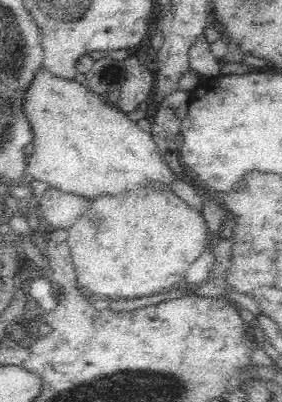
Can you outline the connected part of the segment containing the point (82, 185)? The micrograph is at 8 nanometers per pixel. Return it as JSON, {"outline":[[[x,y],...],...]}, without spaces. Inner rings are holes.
{"outline":[[[44,68],[41,69],[35,75],[35,79],[31,82],[29,91],[25,95],[25,116],[27,116],[33,130],[32,144],[34,147],[33,155],[27,157],[26,175],[28,179],[43,181],[43,183],[47,183],[47,186],[51,188],[77,195],[83,199],[93,200],[100,195],[116,196],[125,192],[129,193],[129,191],[137,191],[137,189],[141,189],[141,186],[163,185],[167,189],[173,189],[172,183],[177,175],[173,173],[173,170],[169,168],[163,156],[159,154],[159,148],[157,148],[150,132],[141,129],[136,122],[131,121],[123,112],[111,109],[100,99],[99,95],[93,94],[87,87],[84,87],[81,83],[77,83],[75,80],[57,79],[49,71],[46,71]]]}

